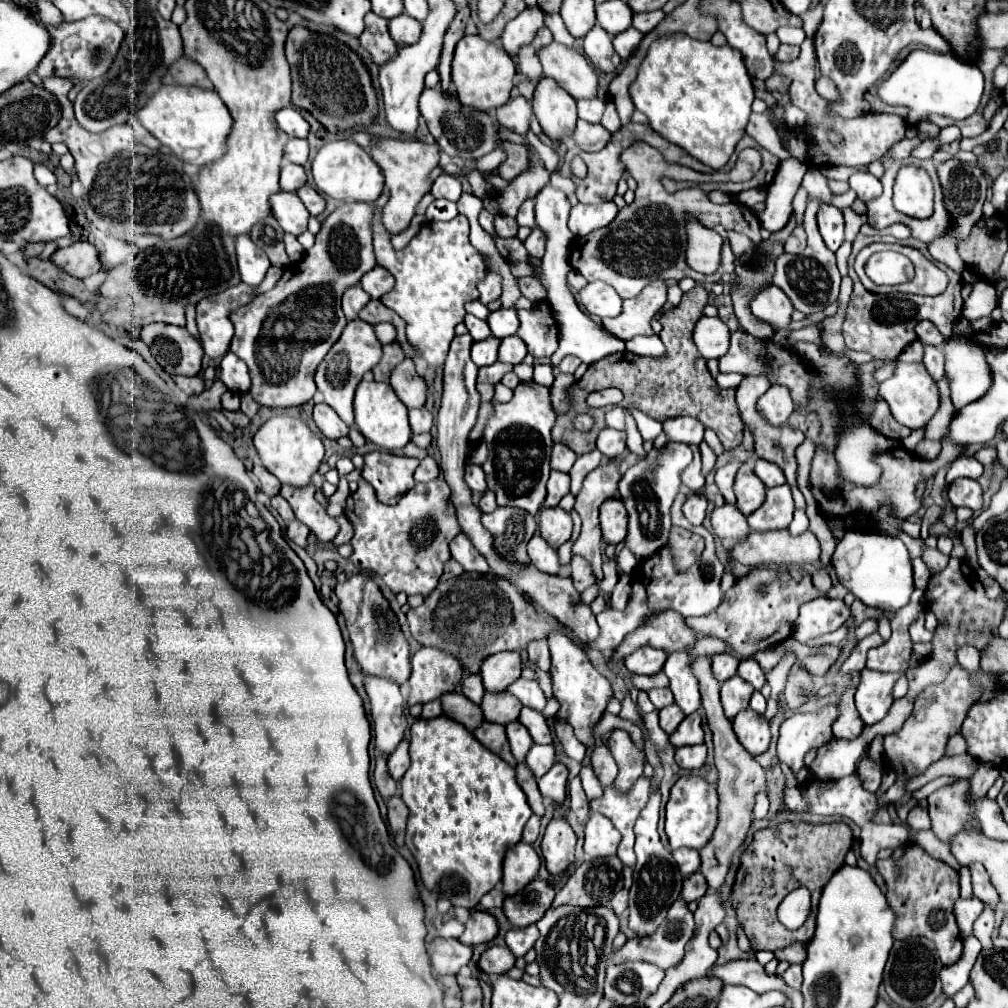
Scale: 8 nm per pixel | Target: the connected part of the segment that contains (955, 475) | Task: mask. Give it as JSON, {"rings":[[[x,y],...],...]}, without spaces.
{"rings":[[[962,455],[958,457],[950,469],[948,469],[948,475],[946,475],[946,481],[952,483],[954,479],[960,479],[960,477],[970,477],[970,479],[978,479],[982,475],[982,465],[974,459],[974,457],[968,457],[968,455]]]}

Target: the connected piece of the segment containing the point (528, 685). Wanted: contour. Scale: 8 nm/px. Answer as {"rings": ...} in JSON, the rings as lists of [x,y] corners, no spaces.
{"rings":[[[518,679],[514,681],[508,691],[512,695],[516,695],[526,707],[532,707],[536,711],[542,711],[546,707],[546,697],[542,693],[542,689],[538,687],[536,681],[528,681],[528,679]]]}

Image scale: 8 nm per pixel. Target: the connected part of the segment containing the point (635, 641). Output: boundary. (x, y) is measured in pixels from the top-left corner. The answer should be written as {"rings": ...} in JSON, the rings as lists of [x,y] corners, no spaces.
{"rings":[[[673,610],[652,616],[644,627],[629,633],[614,651],[615,659],[624,659],[642,646],[662,649],[666,653],[684,651],[700,635],[686,627],[684,619]]]}

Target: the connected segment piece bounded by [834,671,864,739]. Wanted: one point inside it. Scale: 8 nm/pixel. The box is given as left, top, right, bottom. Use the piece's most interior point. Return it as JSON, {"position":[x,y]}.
{"position":[849,725]}

